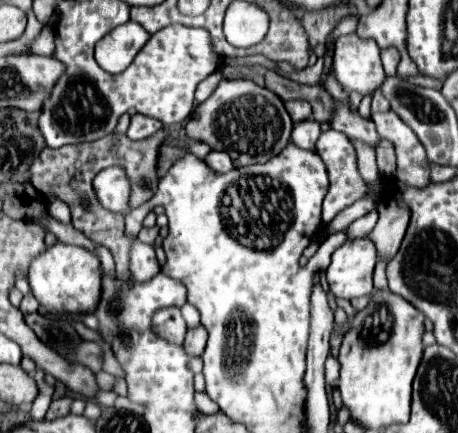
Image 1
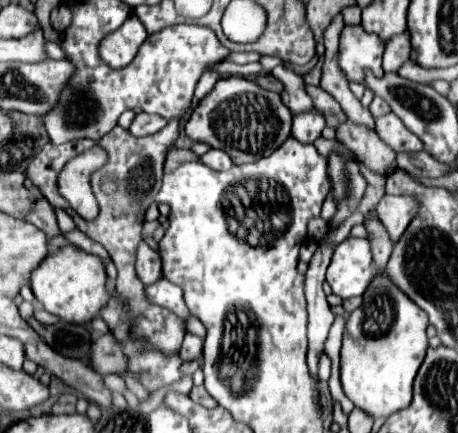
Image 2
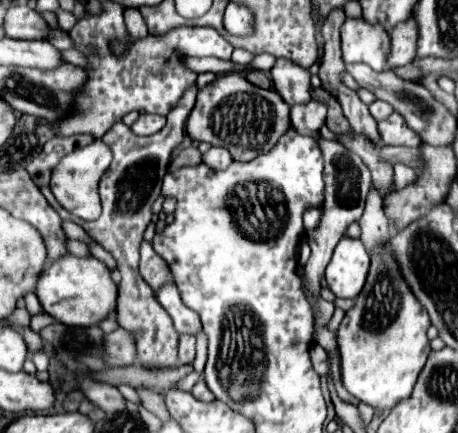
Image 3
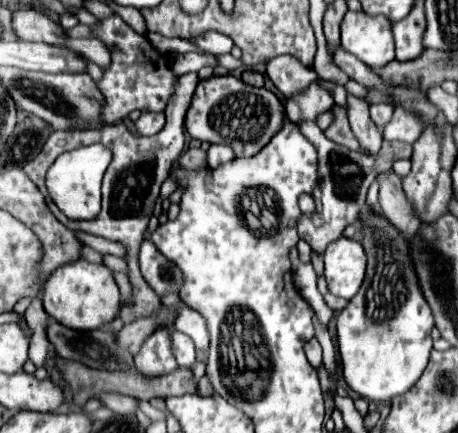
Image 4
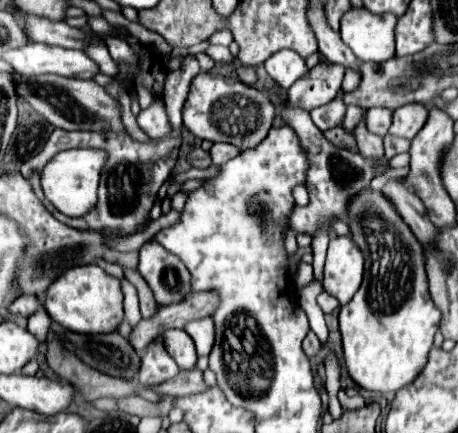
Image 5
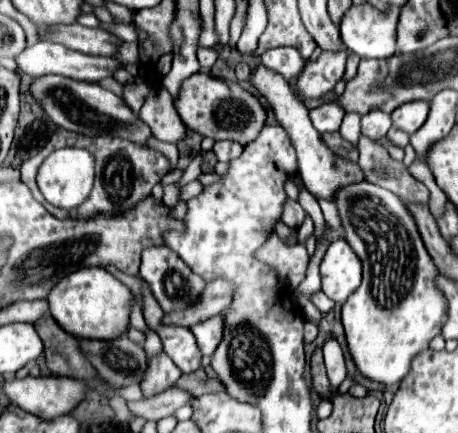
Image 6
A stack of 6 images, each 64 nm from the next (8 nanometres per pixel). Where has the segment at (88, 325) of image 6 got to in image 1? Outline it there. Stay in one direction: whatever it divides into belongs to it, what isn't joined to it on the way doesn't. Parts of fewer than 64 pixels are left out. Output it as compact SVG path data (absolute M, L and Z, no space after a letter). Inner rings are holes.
M56 242L46 248L36 260L32 260L28 268L30 290L36 300L50 312L70 312L70 314L86 314L96 306L96 298L100 298L100 260L82 246L70 246Z

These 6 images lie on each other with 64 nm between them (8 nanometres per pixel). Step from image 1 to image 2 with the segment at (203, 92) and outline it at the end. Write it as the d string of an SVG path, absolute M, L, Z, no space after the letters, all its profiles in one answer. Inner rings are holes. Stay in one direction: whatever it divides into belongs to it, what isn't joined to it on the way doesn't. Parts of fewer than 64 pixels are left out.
M204 72L202 78L200 78L200 82L198 82L198 86L196 86L196 100L204 98L216 86L218 80L220 80L218 72Z

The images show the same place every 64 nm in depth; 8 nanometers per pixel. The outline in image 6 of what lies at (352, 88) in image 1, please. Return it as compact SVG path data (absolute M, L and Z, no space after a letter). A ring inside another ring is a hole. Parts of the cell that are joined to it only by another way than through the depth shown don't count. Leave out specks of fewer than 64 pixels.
M370 4L352 6L340 22L342 42L360 58L390 58L396 54L398 14L398 8L380 12Z

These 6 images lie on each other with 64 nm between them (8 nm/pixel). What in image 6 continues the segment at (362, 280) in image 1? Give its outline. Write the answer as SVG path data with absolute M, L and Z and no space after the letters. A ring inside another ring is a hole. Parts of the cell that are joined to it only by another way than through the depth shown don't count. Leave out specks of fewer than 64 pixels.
M340 236L330 242L324 260L320 264L322 292L338 304L344 304L348 296L360 286L362 264L352 252L346 240Z

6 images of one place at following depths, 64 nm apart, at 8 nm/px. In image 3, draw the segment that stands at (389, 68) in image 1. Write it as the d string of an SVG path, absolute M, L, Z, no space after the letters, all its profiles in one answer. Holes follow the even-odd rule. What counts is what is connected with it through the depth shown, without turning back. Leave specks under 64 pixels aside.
M412 18L398 24L390 32L390 54L386 62L390 70L410 64L416 58L416 38L418 38L418 28L412 22Z

